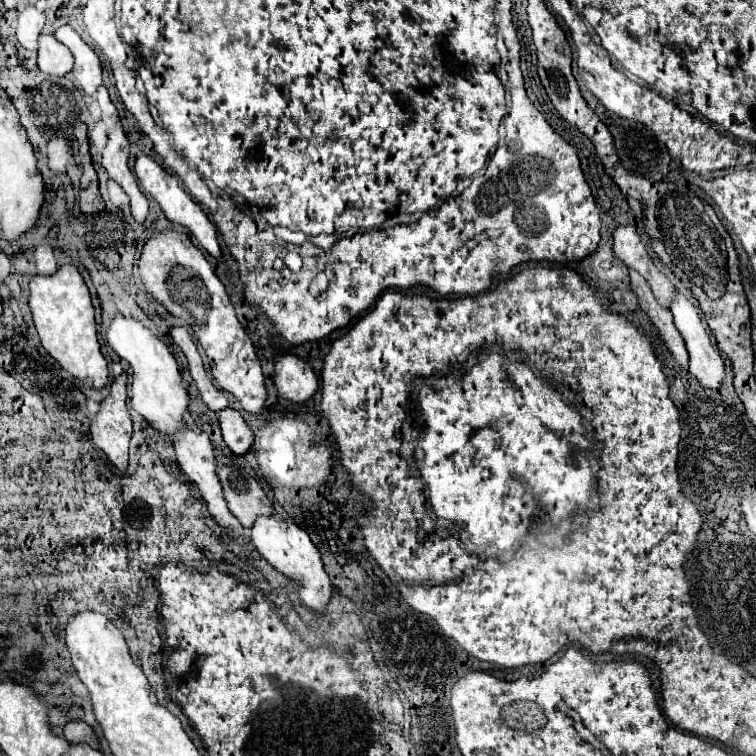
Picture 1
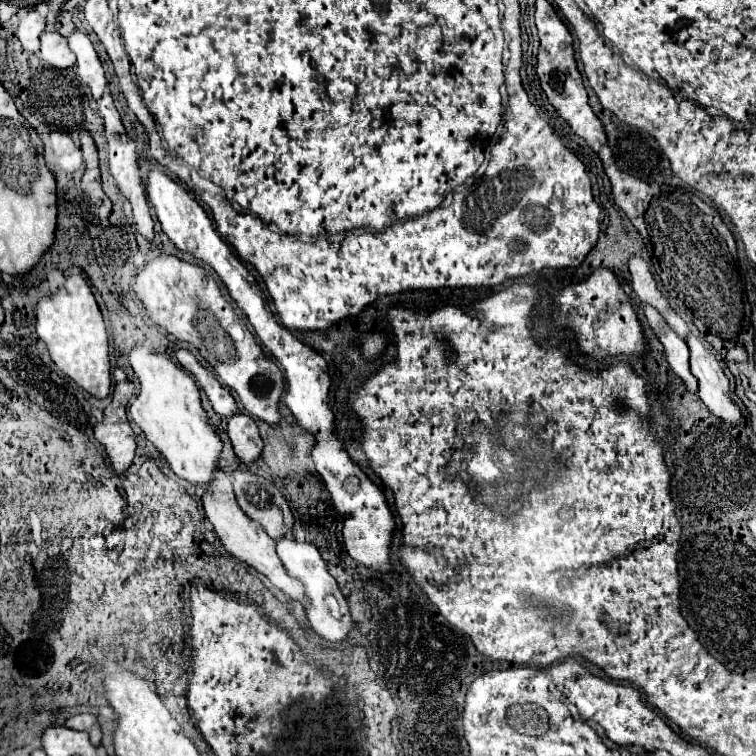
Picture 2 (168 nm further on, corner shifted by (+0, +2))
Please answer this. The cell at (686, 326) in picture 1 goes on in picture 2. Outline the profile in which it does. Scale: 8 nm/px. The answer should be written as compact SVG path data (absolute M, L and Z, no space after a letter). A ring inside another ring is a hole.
M688 333L686 343L690 349L692 375L698 379L698 397L712 411L712 415L720 417L722 421L738 423L740 409L730 399L730 385L722 369L722 359L702 341L700 335Z

